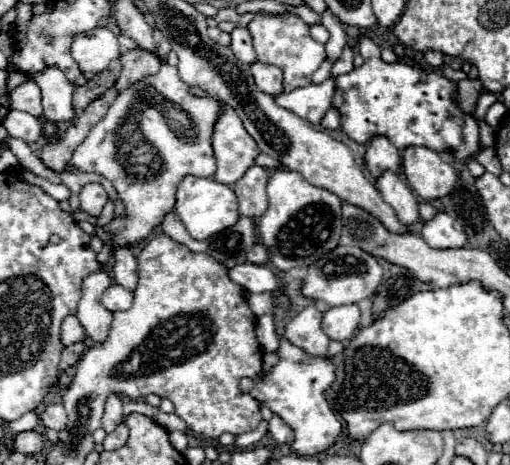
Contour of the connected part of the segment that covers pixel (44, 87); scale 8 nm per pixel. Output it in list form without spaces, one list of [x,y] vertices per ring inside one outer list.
[[[48,68],[46,72],[32,76],[32,80],[42,90],[44,116],[52,122],[70,124],[74,120],[74,108],[72,108],[74,86],[66,80],[66,76],[58,68]]]

